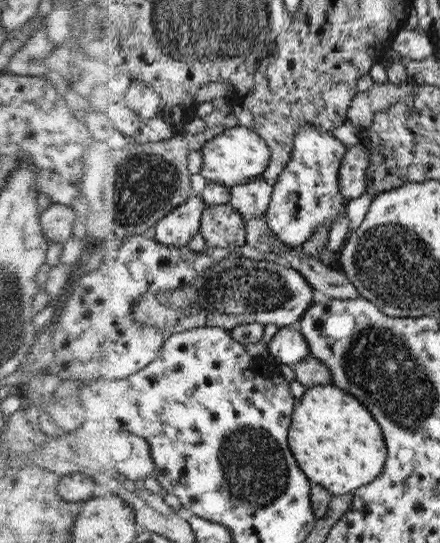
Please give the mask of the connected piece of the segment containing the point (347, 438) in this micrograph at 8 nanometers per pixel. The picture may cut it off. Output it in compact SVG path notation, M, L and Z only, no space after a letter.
M335 383L309 389L293 414L291 447L304 472L333 495L345 495L375 480L387 459L378 420L348 391Z

